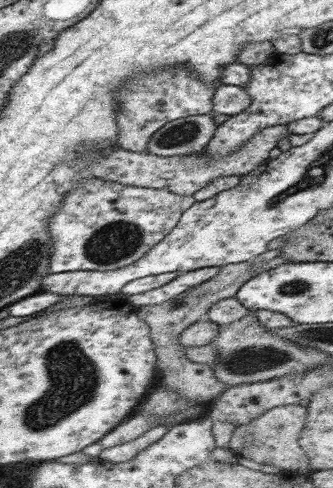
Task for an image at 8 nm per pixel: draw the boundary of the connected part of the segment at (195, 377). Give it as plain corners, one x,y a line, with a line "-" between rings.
277,256
268,262
260,263
258,268
250,261
229,263
228,265
220,266
221,272
217,273
217,276
205,281
204,284
189,289
185,293
181,293
175,300
164,302
163,305
138,308
137,314
150,327
150,336
155,342
155,352
159,356
159,368
162,373
161,383
169,387
170,390
176,390
178,394
189,399
193,404
207,405
208,409
214,407
216,400
231,387
219,382
213,367
199,368
198,365
191,363
184,356
183,346
179,341
181,332
186,330
191,324
198,322
199,319
205,318
206,312
209,311
209,307
213,303
234,297
240,288
255,275
287,262
292,261
283,258
283,256

